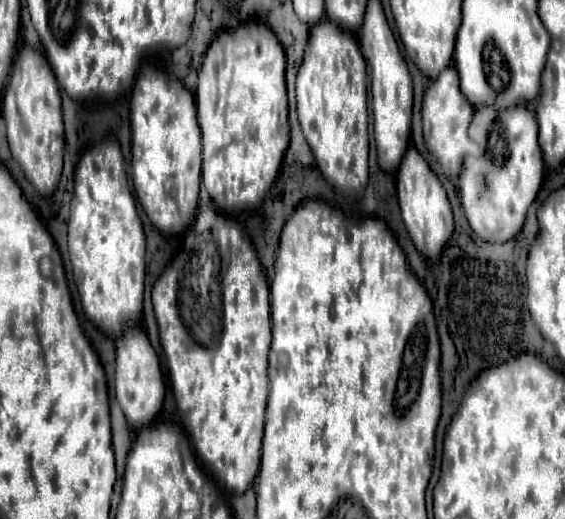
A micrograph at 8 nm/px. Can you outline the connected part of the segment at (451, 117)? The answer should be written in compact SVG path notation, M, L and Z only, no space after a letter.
M452 66L446 68L436 80L430 82L430 86L424 92L422 122L424 122L424 142L428 146L428 152L440 160L444 172L450 176L454 184L458 180L462 160L470 146L468 126L470 126L472 114L474 114L474 106L470 106L462 90L458 90L458 72Z

